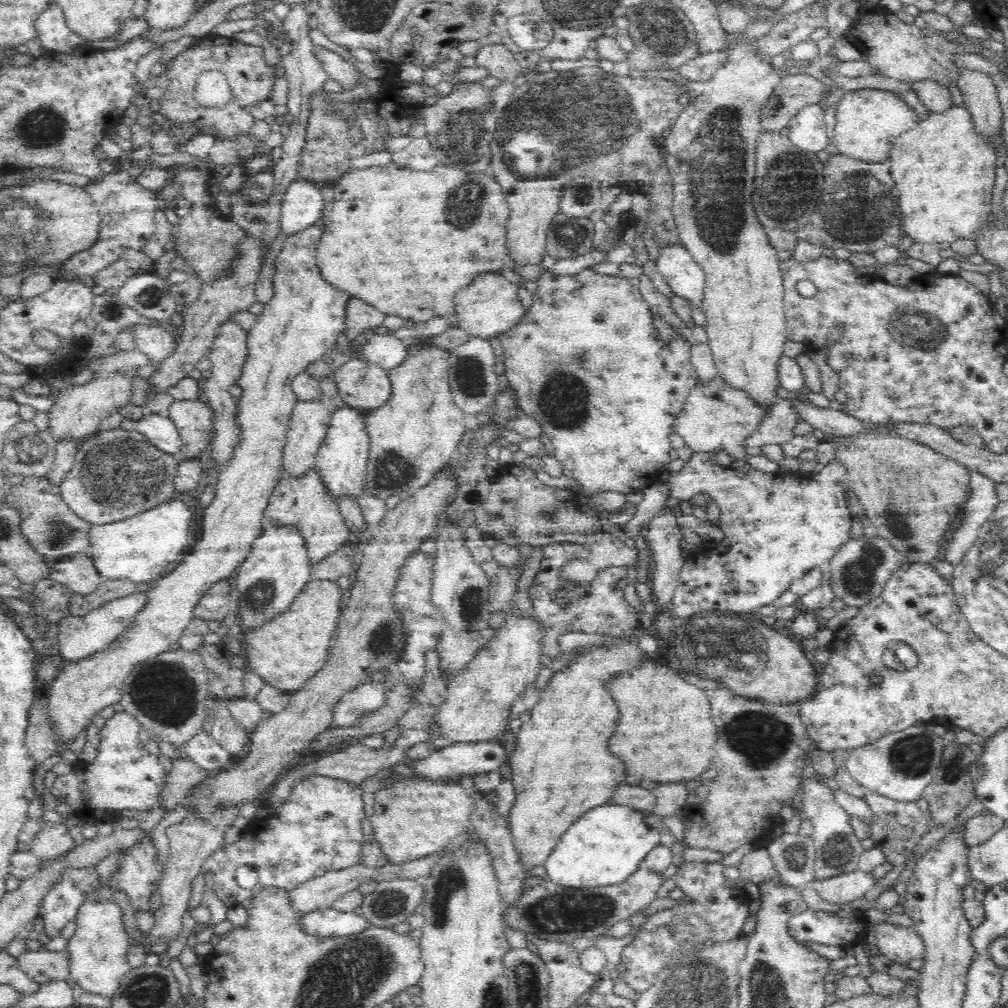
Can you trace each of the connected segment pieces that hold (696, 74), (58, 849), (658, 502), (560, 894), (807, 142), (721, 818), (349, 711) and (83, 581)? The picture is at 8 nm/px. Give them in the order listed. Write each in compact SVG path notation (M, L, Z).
M724 51L700 52L696 58L688 58L684 64L680 64L676 71L688 81L706 81L718 71L724 62L726 62Z
M43 822L42 832L30 843L30 851L42 860L52 860L70 852L76 844L70 836L70 826L66 822Z
M655 482L642 490L643 500L637 504L635 517L624 525L624 530L629 534L628 541L632 541L639 534L644 522L649 522L666 506L666 500L672 494L671 482Z
M639 867L621 884L597 888L572 889L555 884L549 879L532 880L527 875L522 879L518 899L506 904L502 910L502 923L525 936L534 935L545 941L563 943L570 943L575 938L596 939L606 934L616 922L629 919L652 903L664 882L659 874L644 867Z
M811 104L792 118L785 133L794 146L817 153L832 145L832 140L826 135L824 113L823 107L819 104Z
M683 671L684 680L689 681L706 690L708 700L712 704L712 720L718 726L718 742L714 744L716 750L716 768L718 778L691 790L681 809L681 817L690 822L690 828L681 839L683 846L688 848L708 848L720 852L722 856L751 844L753 848L769 841L777 828L782 826L780 810L792 806L794 796L799 794L805 781L802 772L806 767L809 736L801 719L800 703L780 705L764 703L756 699L738 696L720 681L708 680L698 675Z
M362 683L344 692L332 706L332 725L348 728L363 714L376 710L384 702L385 691L380 683Z
M80 552L49 564L49 578L76 594L94 592L105 578L98 572L92 556Z

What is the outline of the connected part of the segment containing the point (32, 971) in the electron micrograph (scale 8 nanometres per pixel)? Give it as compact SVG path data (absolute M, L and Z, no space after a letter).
M44 948L34 952L26 951L15 958L14 967L38 988L62 982L71 978L70 951L67 948L60 952Z

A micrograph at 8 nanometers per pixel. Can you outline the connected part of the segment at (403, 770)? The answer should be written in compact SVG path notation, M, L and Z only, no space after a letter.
M470 740L470 742L458 742L451 745L438 746L438 750L413 765L398 768L394 777L411 773L418 773L428 779L444 779L449 782L460 781L461 776L469 775L471 778L476 774L499 771L502 764L509 762L511 754L496 740Z

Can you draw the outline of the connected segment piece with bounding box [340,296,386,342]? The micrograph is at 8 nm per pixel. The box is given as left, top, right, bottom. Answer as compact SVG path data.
M352 297L346 304L344 316L344 329L340 336L346 340L354 342L356 338L364 335L368 330L374 330L378 326L383 326L386 314L368 304L362 298Z

